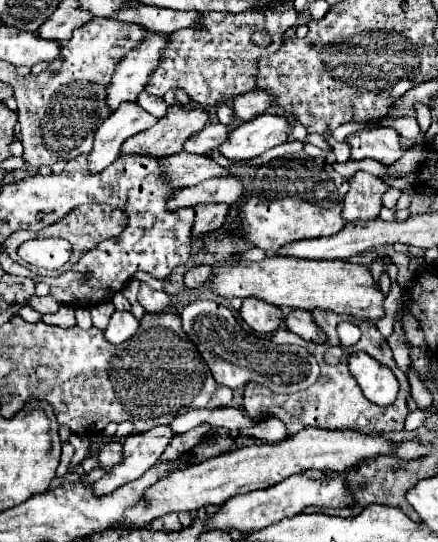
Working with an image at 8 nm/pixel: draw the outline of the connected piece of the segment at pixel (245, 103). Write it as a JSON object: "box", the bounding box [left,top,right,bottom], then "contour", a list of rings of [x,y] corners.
{"box":[233,89,275,121],"contour":[[[255,89],[249,91],[247,95],[237,95],[233,101],[233,111],[241,121],[251,121],[257,115],[267,113],[273,103],[275,103],[273,95],[267,95],[267,91],[263,89]]]}

